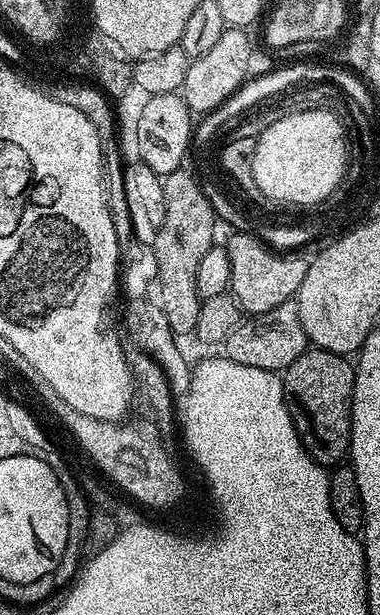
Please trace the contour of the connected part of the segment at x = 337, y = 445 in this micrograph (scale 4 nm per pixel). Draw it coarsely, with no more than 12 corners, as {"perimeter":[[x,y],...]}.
{"perimeter":[[311,347],[281,373],[312,459],[350,450],[355,365]]}

